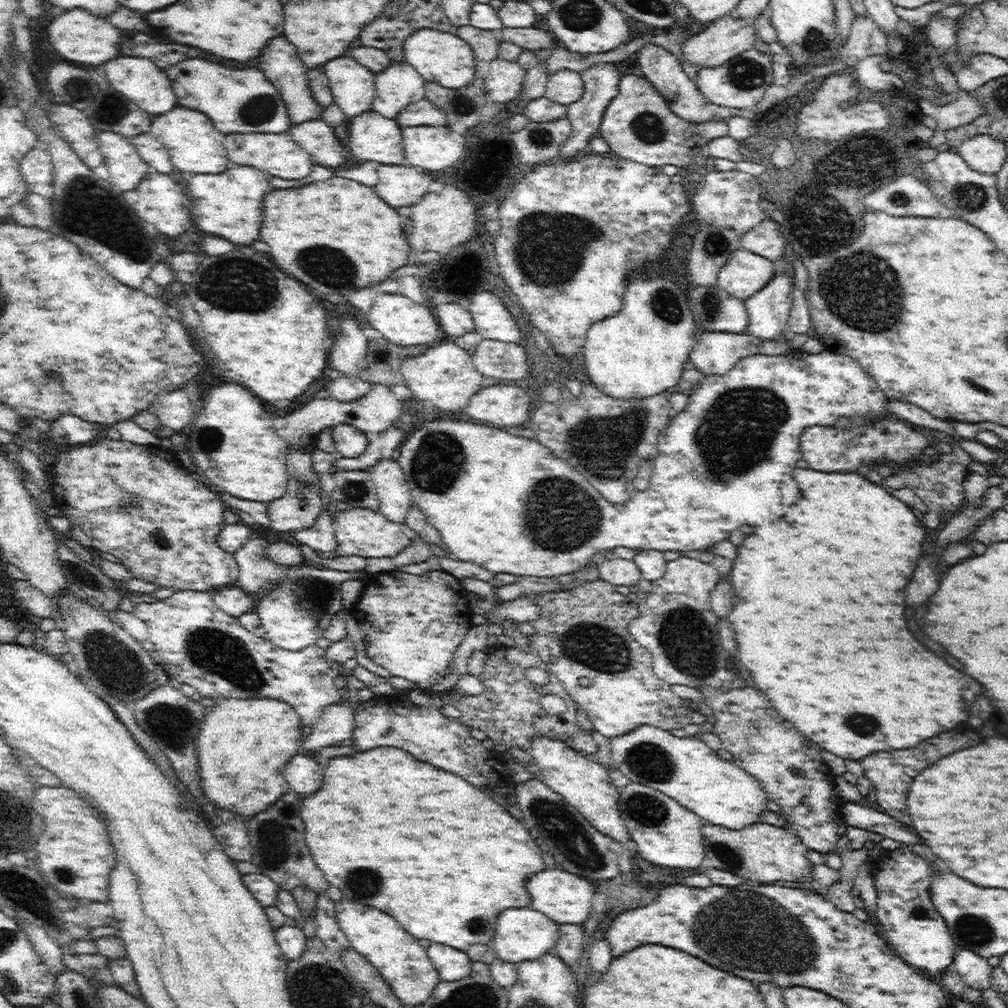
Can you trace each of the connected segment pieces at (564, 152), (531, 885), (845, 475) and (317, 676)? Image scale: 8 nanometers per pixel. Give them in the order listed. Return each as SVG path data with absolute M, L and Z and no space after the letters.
M600 62L581 72L581 77L584 85L582 98L567 106L566 117L571 124L570 138L560 146L560 152L558 152L558 155L561 154L564 159L568 156L568 160L571 160L570 156L574 156L576 152L586 150L591 137L597 136L604 112L611 104L612 98L618 94L618 82L622 78L622 71L614 63Z
M542 870L538 874L532 874L526 882L532 898L531 907L557 922L559 926L564 923L588 924L588 920L592 920L590 916L594 916L592 910L596 892L594 886L592 881L562 870Z
M794 468L794 480L798 482L800 496L798 504L792 506L784 518L758 526L754 534L750 534L738 550L734 568L731 569L730 581L734 586L734 610L727 614L728 622L736 632L738 642L737 658L754 676L754 684L766 694L772 706L780 713L782 719L795 726L806 738L828 750L836 756L859 761L872 754L872 750L902 750L908 746L916 746L918 742L932 738L940 732L954 728L958 722L964 722L972 710L972 702L976 696L982 696L982 686L968 674L952 668L946 660L936 656L934 652L922 648L922 644L912 636L908 624L904 620L904 590L912 572L916 568L916 560L922 554L922 540L926 538L926 528L914 512L888 494L882 486L872 484L868 478L856 472L818 472L810 468Z
M180 590L174 592L170 597L162 600L152 600L151 603L141 602L134 604L133 614L138 618L142 619L146 624L149 632L149 640L154 644L154 649L158 652L158 663L163 666L167 676L169 678L175 679L181 684L189 684L198 690L199 697L212 698L214 700L221 698L275 698L276 700L281 700L282 702L287 702L291 704L293 708L301 718L302 726L312 727L317 716L327 708L328 705L343 703L343 699L340 697L340 684L342 677L342 665L338 662L332 662L326 654L326 651L315 643L306 648L298 651L294 650L284 650L279 646L276 646L270 639L265 637L259 637L253 635L250 631L246 630L240 624L239 617L230 616L226 614L223 610L220 610L216 603L214 602L213 593L210 591L192 591L192 590Z

